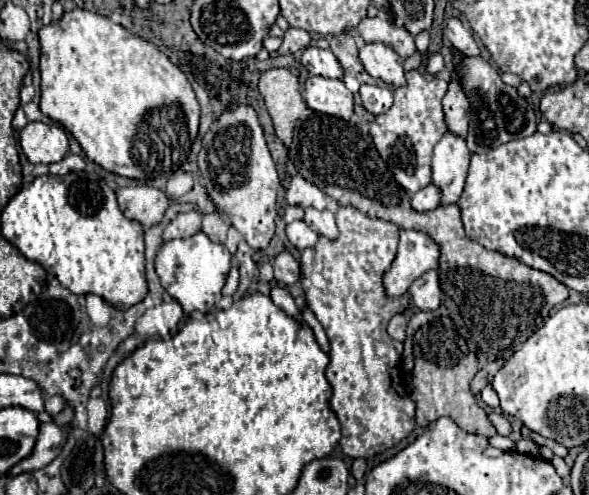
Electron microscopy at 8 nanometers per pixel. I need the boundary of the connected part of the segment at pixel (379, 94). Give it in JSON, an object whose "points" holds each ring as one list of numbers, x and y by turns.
{"points":[[362,85,360,87,360,99,366,111,380,115,386,113,392,107,392,91,388,87,378,85]]}

